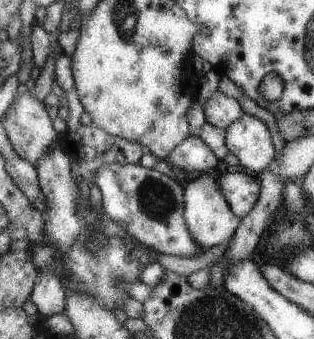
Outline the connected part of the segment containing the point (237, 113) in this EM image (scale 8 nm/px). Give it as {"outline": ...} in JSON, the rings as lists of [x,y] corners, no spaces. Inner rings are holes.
{"outline":[[[216,91],[209,100],[204,103],[207,121],[220,127],[228,129],[235,121],[243,117],[243,107],[237,99],[227,97],[225,93]]]}

